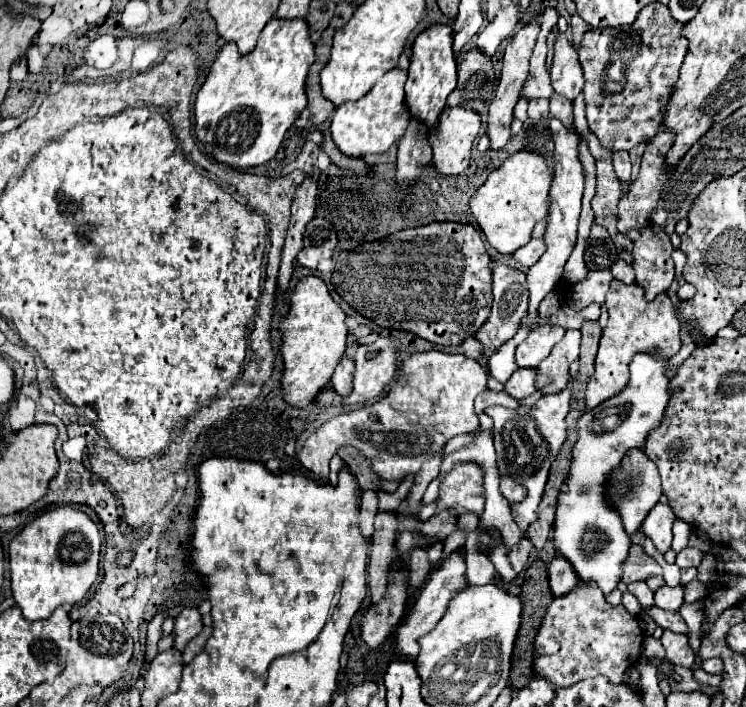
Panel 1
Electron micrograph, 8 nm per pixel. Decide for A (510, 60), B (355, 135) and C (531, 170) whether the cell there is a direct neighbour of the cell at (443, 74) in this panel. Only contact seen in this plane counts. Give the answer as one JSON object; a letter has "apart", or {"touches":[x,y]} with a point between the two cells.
{"A":"apart","B":{"touches":[404,95]},"C":"apart"}

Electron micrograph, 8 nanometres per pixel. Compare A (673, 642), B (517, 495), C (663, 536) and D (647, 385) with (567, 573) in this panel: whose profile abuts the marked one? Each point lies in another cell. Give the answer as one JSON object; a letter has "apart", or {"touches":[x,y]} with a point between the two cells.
{"A":"apart","B":"apart","C":"apart","D":{"touches":[570,566]}}

